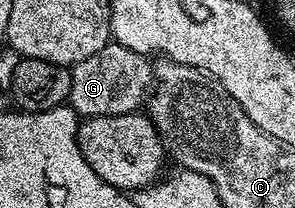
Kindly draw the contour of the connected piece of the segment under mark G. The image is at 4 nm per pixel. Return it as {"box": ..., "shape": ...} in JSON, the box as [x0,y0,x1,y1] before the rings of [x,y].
{"box":[68,41,151,116],"shape":[[[110,41],[99,53],[91,53],[83,61],[72,64],[69,74],[68,106],[78,116],[91,115],[131,115],[138,110],[145,86],[150,86],[151,75],[145,69],[145,61],[137,52],[123,44]]]}

